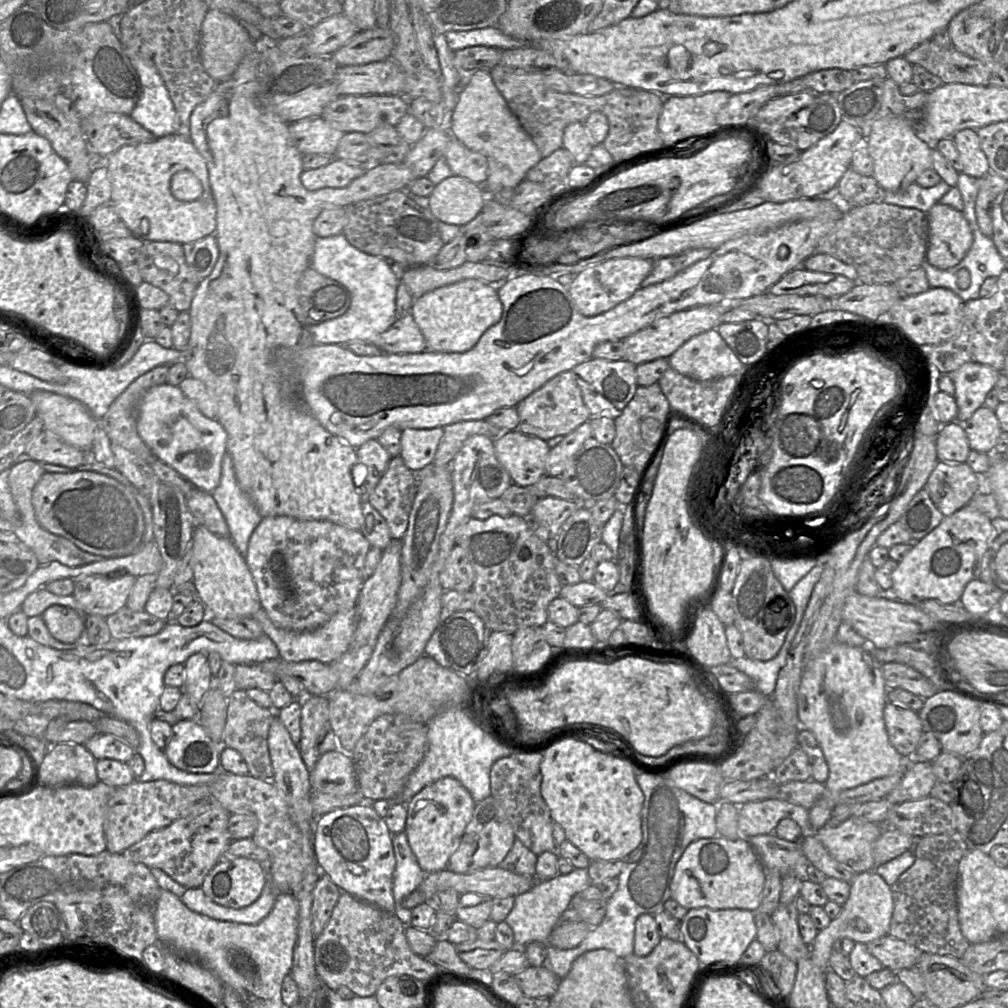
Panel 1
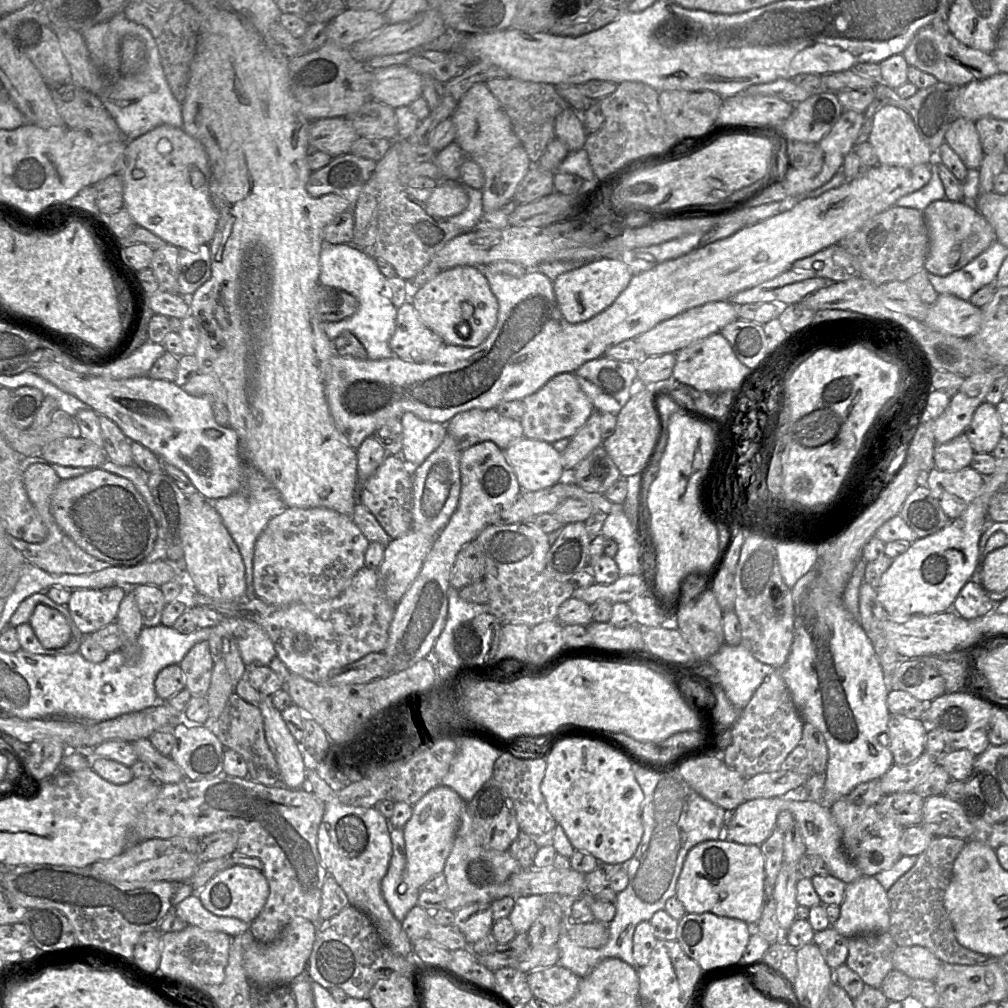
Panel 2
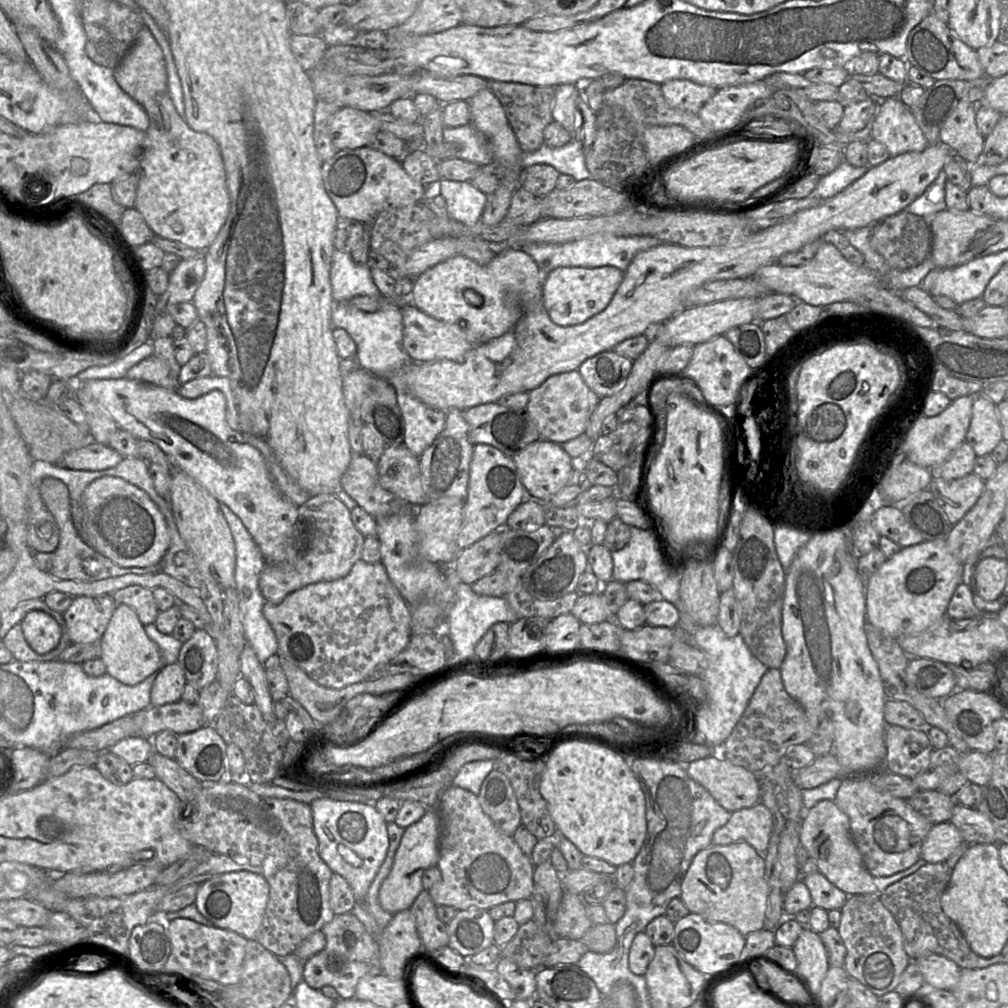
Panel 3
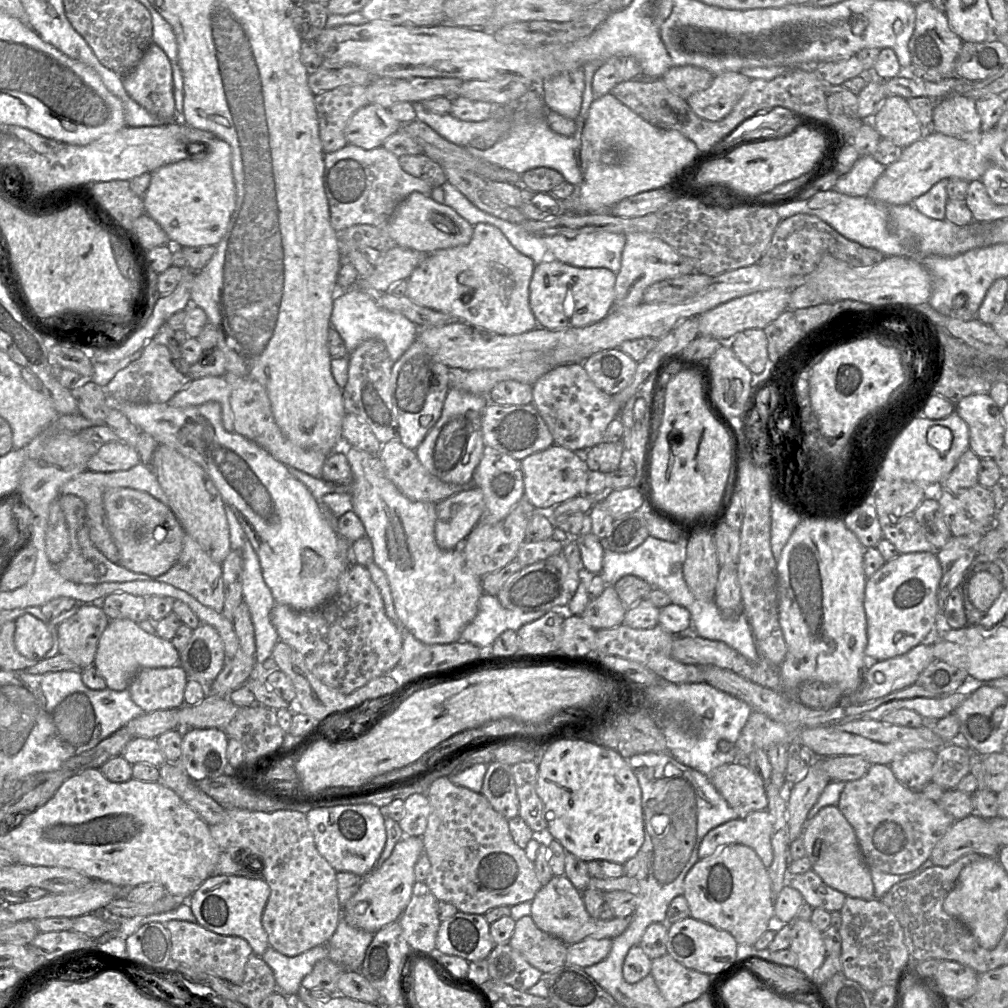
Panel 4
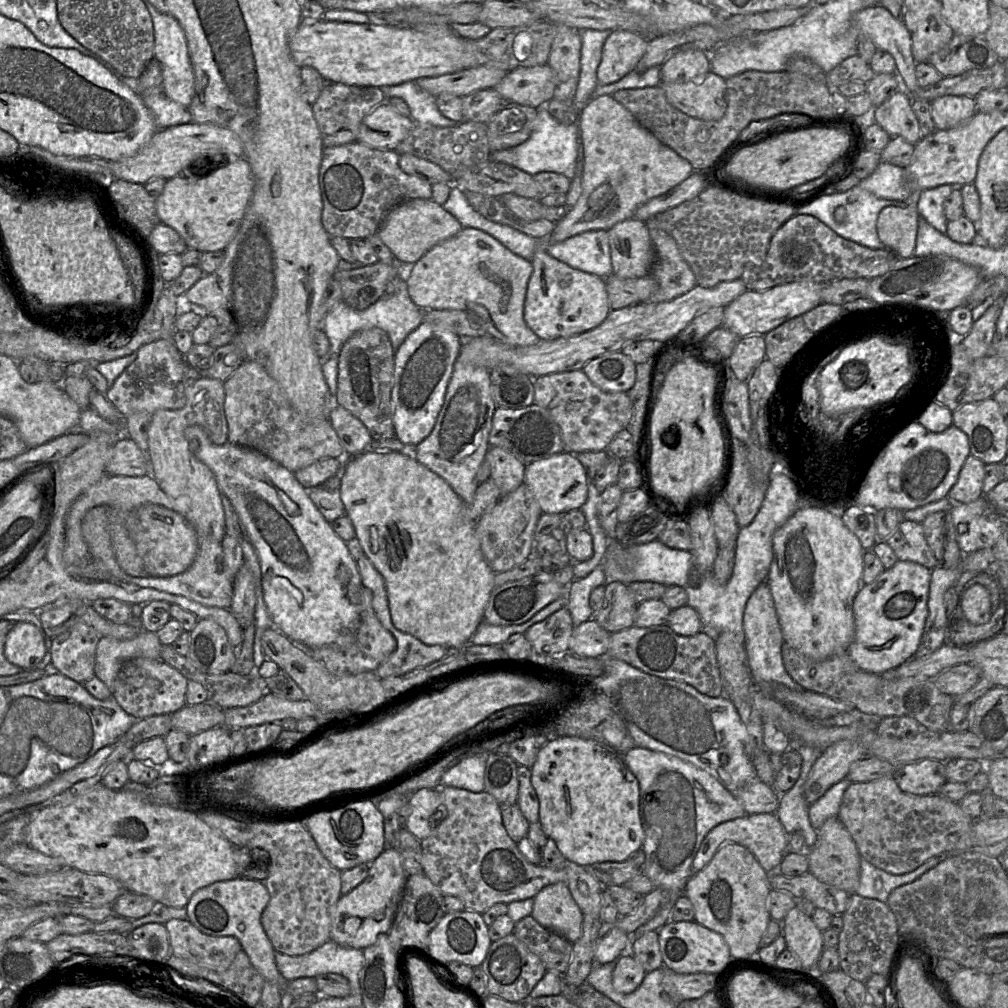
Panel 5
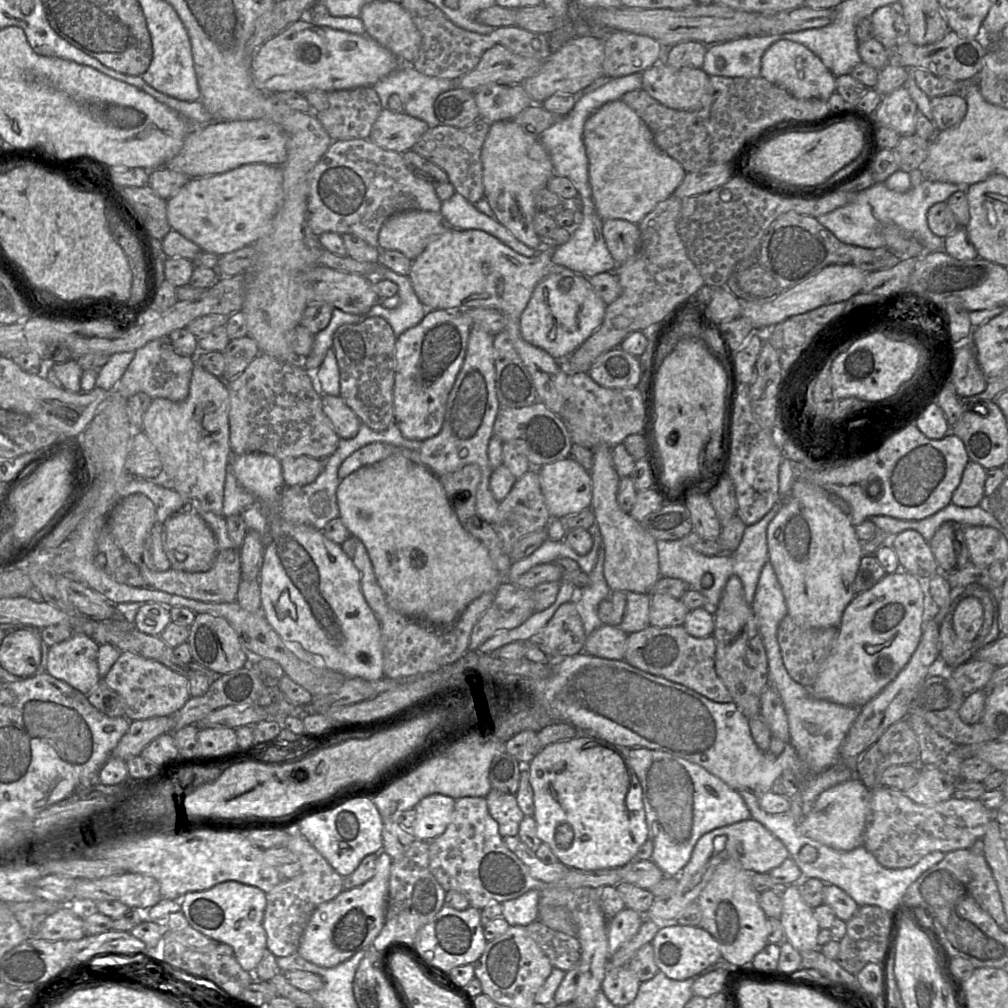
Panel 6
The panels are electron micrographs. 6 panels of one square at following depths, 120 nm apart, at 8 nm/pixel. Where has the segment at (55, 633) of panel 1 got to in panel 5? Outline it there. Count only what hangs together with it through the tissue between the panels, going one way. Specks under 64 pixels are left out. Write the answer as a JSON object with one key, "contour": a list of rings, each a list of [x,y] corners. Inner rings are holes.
{"contour":[[[14,622],[4,644],[6,659],[22,671],[37,669],[46,653],[44,637],[30,622]]]}

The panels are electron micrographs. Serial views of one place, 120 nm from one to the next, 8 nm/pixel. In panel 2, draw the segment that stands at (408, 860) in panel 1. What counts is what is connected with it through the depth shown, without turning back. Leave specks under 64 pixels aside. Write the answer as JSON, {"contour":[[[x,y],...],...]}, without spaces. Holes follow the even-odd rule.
{"contour":[[[391,827],[392,857],[387,873],[381,881],[381,892],[389,909],[397,920],[402,922],[408,912],[417,905],[420,891],[408,887],[403,882],[406,866],[406,851],[403,828]]]}

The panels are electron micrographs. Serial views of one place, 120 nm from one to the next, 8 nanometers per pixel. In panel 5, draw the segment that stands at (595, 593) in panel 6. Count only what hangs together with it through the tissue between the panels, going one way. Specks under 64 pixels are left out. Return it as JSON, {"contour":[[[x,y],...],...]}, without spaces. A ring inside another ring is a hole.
{"contour":[[[602,562],[587,576],[575,579],[568,586],[567,608],[575,626],[594,617],[590,594],[596,587],[605,585],[606,582],[607,577]]]}

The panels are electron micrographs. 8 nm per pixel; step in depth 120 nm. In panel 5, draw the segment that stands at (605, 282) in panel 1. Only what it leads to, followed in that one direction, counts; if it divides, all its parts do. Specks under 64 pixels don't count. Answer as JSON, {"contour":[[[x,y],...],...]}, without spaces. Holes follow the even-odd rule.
{"contour":[[[540,241],[532,259],[533,273],[528,282],[524,304],[524,320],[527,326],[542,341],[573,337],[601,325],[610,314],[610,305],[605,279],[593,274],[576,270],[556,260],[546,252],[545,241]]]}

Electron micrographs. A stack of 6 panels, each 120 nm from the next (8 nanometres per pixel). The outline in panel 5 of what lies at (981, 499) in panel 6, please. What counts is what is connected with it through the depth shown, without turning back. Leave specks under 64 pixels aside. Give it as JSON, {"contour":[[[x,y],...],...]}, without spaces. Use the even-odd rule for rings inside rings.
{"contour":[[[969,455],[959,473],[957,482],[948,493],[953,503],[971,503],[983,496],[985,463]]]}

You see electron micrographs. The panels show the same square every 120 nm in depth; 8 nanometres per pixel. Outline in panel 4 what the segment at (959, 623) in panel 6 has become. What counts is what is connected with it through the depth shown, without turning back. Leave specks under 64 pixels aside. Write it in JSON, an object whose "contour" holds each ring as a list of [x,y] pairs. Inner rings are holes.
{"contour":[[[987,571],[973,573],[969,580],[968,598],[973,606],[987,612],[1002,590],[1002,583]]]}

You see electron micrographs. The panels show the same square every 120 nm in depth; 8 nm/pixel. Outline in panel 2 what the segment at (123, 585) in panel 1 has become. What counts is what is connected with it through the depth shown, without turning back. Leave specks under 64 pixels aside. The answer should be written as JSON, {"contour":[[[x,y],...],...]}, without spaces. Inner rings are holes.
{"contour":[[[123,587],[72,590],[67,607],[83,635],[92,634],[115,621],[127,590]]]}

